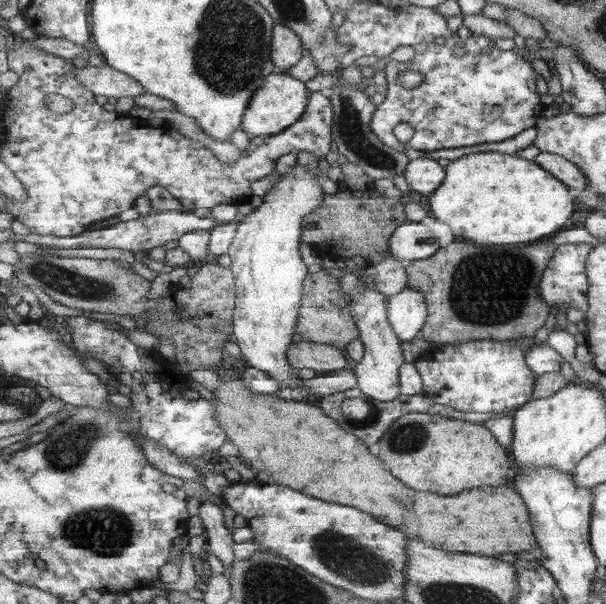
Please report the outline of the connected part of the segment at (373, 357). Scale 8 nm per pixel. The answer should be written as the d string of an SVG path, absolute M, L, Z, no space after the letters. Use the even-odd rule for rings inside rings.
M345 270L342 280L343 289L349 295L349 309L355 315L355 323L364 345L364 357L354 366L357 374L357 386L367 397L383 402L393 402L401 394L400 368L405 364L399 336L395 334L388 316L388 297L378 292L378 289L365 288L359 282L359 276L353 270Z

